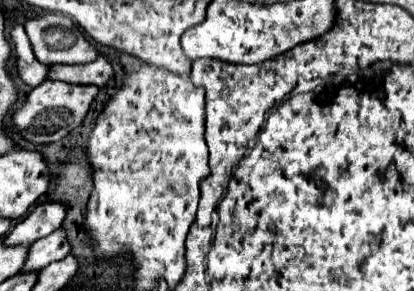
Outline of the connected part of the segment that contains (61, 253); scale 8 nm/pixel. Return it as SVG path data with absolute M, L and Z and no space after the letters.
M59 228L59 232L53 232L41 240L37 240L37 244L31 244L27 260L23 264L23 268L19 270L21 274L31 274L31 272L41 272L45 266L49 266L51 262L63 260L69 254L71 246L65 240L65 230Z

